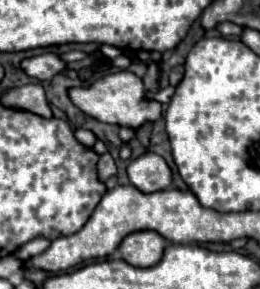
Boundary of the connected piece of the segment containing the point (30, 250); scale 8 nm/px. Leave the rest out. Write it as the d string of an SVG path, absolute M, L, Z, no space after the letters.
M34 238L34 240L26 242L24 246L20 246L18 252L16 252L16 256L22 258L22 260L28 260L32 256L38 256L38 254L46 252L48 248L50 248L50 242L46 238Z

